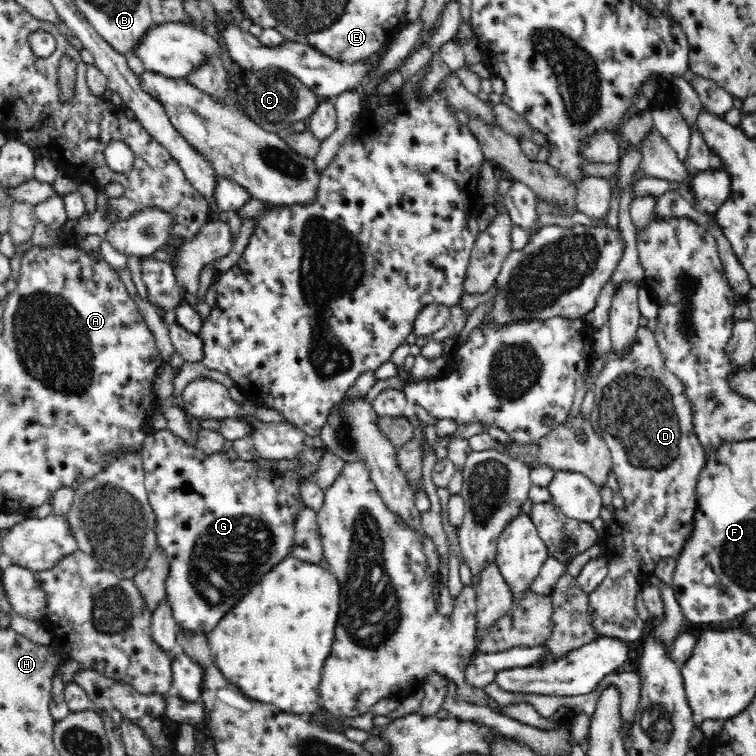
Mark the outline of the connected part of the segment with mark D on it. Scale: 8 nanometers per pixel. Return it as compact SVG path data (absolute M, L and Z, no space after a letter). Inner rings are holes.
M638 327L636 340L629 355L616 357L612 353L607 364L597 375L592 388L595 403L589 414L594 430L604 439L612 459L612 471L625 500L624 510L615 510L611 527L603 536L604 558L608 562L606 579L590 593L591 621L598 634L623 641L644 638L648 624L636 611L636 596L648 576L666 558L678 559L684 546L694 536L694 515L697 510L697 482L705 467L707 456L693 429L690 401L682 383L666 369L662 353L656 343L655 333L648 327Z

